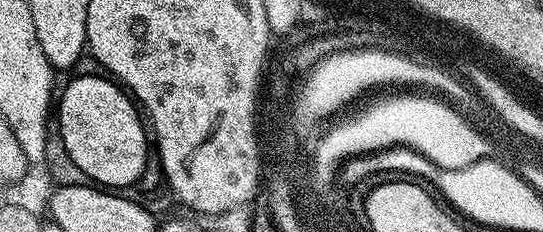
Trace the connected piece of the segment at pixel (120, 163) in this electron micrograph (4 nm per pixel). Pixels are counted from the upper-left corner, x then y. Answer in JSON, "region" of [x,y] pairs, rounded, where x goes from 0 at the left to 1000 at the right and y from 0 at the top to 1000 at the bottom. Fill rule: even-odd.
{"region":[[[160,319],[155,336],[134,341],[118,379],[116,409],[105,422],[105,556],[155,772],[190,810],[247,806],[263,750],[271,685],[274,616],[267,603],[267,526],[250,444],[203,332],[188,332]]]}

